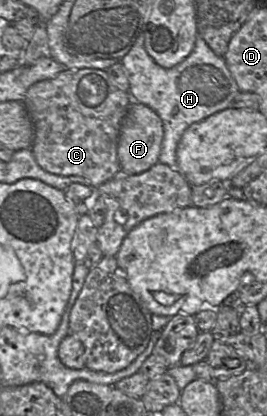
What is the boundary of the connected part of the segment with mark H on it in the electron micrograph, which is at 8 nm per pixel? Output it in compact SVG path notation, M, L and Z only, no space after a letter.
M141 32L120 63L126 71L131 98L150 107L162 120L164 135L158 163L174 168L177 164L177 146L185 130L192 124L230 108L230 103L239 92L224 58L217 56L199 35L194 49L183 62L172 68L163 68L146 52L144 32Z

